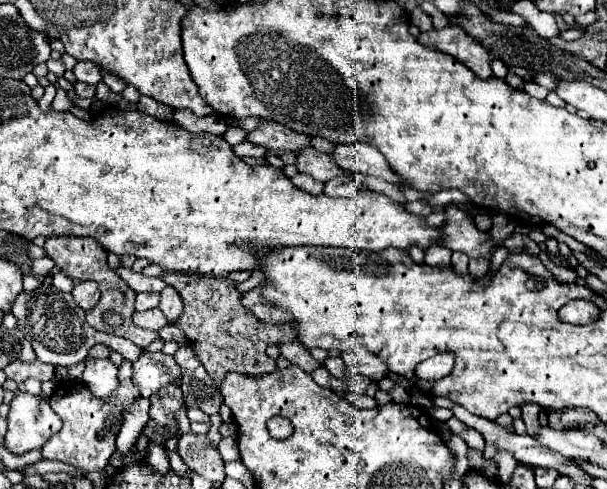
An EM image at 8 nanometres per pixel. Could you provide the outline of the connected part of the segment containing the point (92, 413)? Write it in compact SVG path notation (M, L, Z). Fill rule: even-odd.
M124 360L119 367L119 386L116 390L116 398L100 400L94 398L94 394L84 386L82 382L64 382L56 388L54 396L50 398L50 408L58 414L62 420L62 428L58 434L54 434L42 448L42 456L46 460L60 460L64 464L70 464L82 472L94 472L94 470L105 470L108 458L114 454L116 446L116 434L120 430L122 422L122 410L140 396L136 386L132 384L132 362Z

